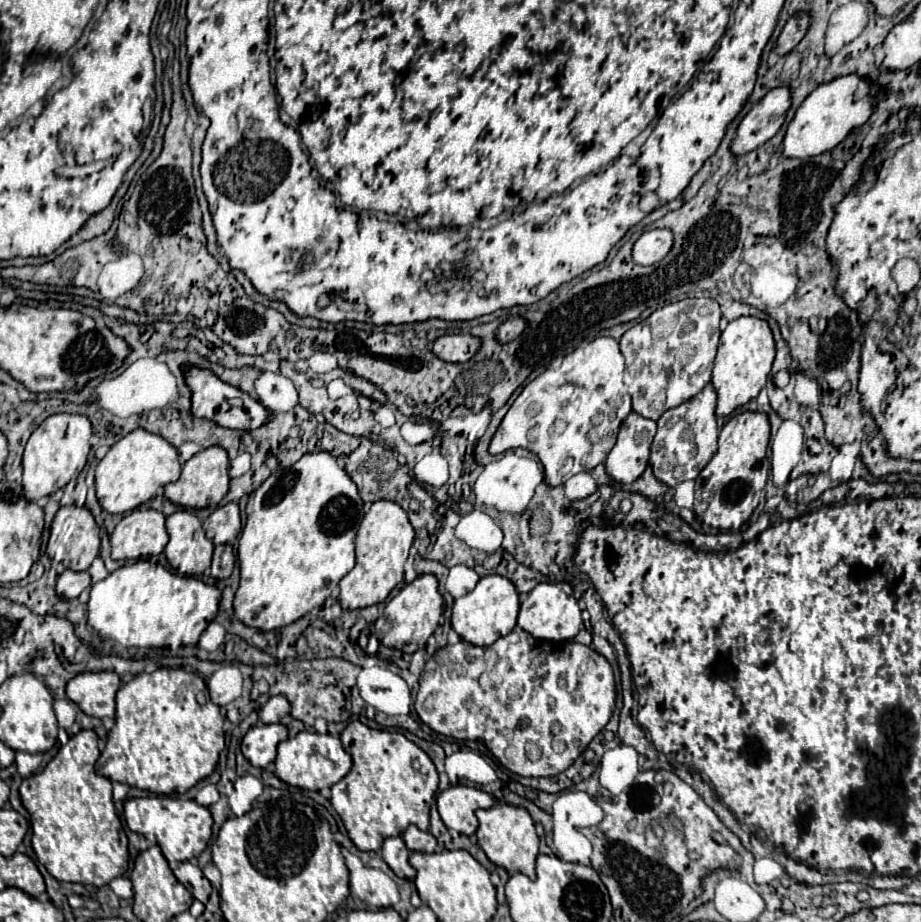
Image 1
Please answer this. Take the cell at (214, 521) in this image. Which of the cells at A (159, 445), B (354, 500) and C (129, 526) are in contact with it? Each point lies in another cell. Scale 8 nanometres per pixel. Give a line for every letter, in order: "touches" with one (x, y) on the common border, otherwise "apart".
A: apart
B: touches (239, 533)
C: apart

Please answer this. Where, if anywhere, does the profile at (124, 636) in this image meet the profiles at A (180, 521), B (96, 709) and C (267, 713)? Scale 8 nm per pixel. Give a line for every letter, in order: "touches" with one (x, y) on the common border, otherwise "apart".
A: touches (184, 575)
B: apart
C: apart

